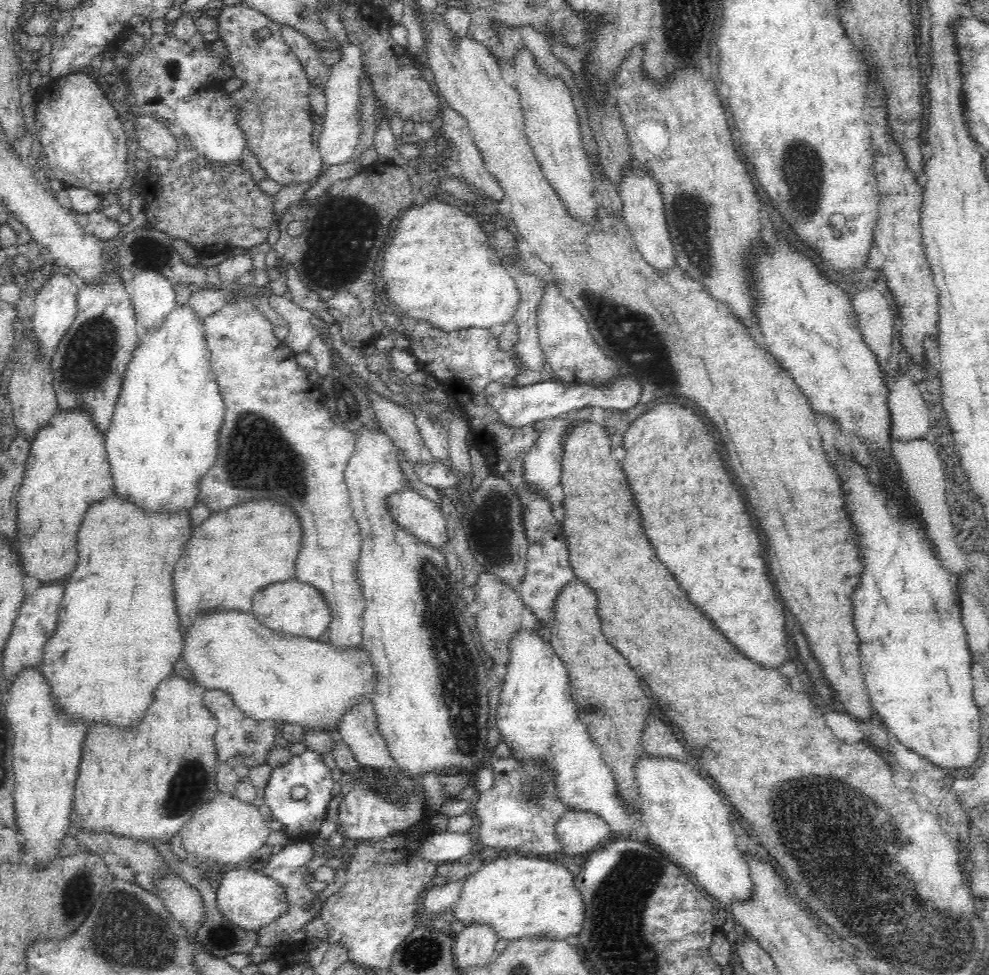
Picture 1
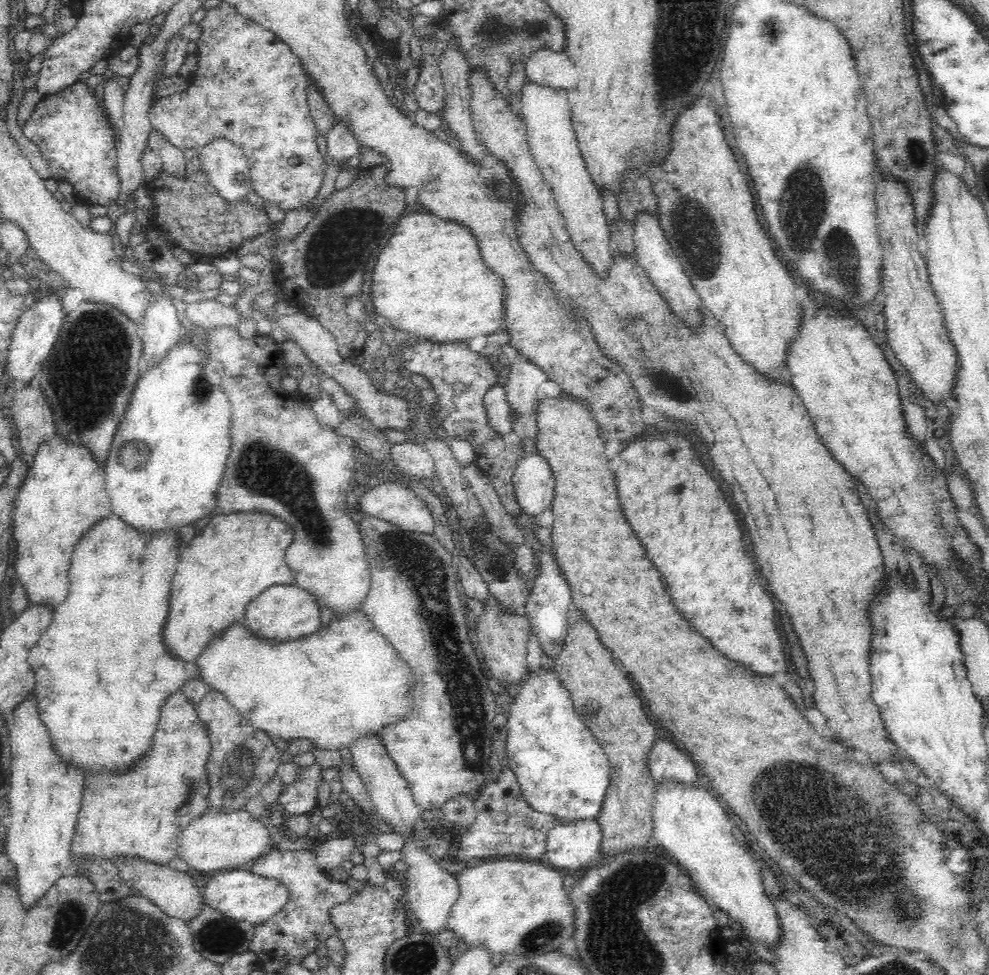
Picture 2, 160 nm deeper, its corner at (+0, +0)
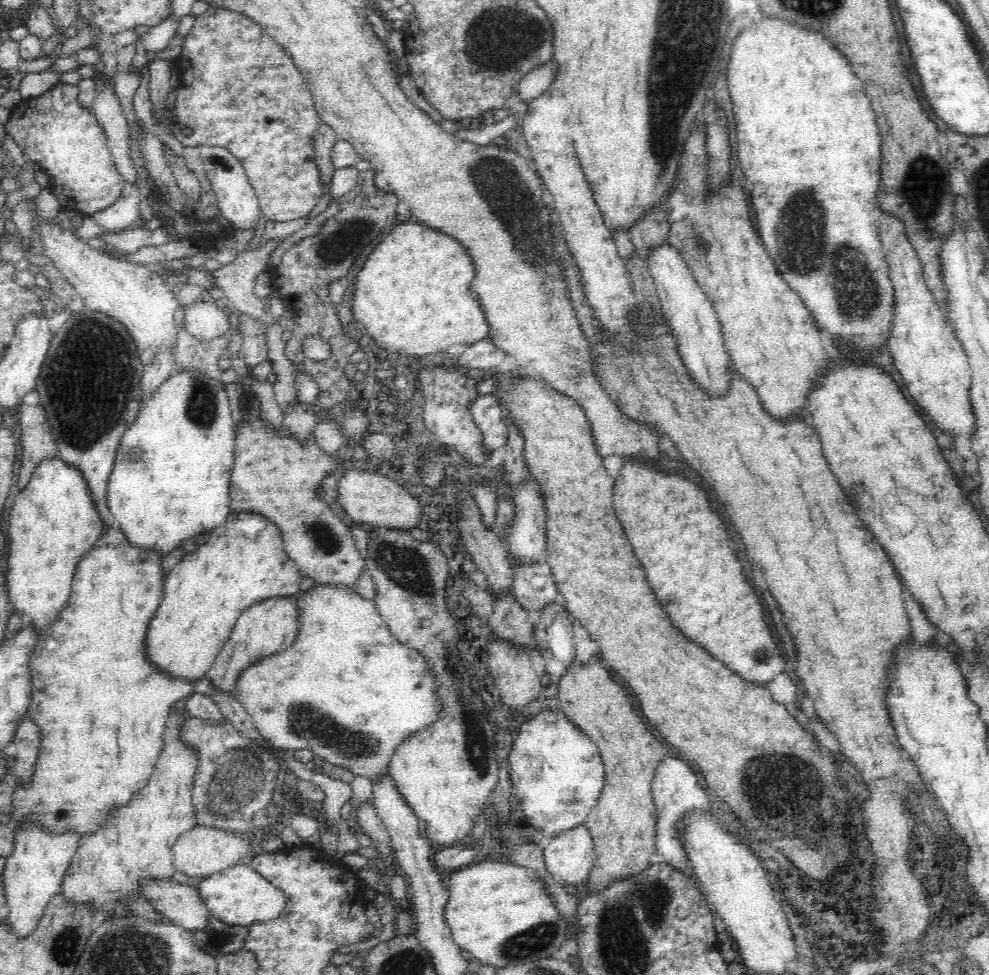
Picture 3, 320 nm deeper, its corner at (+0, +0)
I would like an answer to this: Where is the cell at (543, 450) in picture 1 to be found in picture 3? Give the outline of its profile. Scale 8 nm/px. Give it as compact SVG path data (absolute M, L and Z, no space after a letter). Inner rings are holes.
M528 473L513 488L511 497L515 505L516 514L510 527L508 547L516 561L538 561L545 559L546 546L546 510L544 510L544 496L542 496L542 484Z

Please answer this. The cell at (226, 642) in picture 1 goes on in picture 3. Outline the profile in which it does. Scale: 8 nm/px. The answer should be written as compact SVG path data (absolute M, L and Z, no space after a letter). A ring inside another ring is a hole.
M320 585L310 588L308 591L300 592L297 598L298 605L301 608L301 632L298 634L298 638L288 648L246 665L235 678L233 696L242 704L261 738L268 741L277 751L308 749L316 756L321 756L332 764L348 767L353 775L362 775L372 780L376 775L388 771L387 766L394 749L409 735L409 732L426 727L426 724L430 724L434 720L437 706L437 702L432 698L434 680L428 674L424 660L416 652L410 652L410 650L404 648L392 636L386 623L376 612L373 600L365 599L358 593L349 590Z

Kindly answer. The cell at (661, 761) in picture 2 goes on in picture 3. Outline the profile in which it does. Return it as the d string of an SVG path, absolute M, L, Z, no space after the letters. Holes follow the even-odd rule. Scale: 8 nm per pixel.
M665 754L656 765L651 782L651 795L653 796L657 812L655 851L662 854L665 862L672 865L672 867L689 873L689 860L685 857L679 840L677 840L675 820L682 815L682 812L690 809L710 811L710 806L713 804L706 797L706 790L698 783L698 777L696 777L692 768L684 760L669 756L668 754Z

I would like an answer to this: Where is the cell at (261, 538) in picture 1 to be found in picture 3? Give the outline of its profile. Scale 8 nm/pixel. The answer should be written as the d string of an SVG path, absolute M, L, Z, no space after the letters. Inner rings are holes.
M230 513L223 522L208 532L197 549L182 557L167 574L160 608L150 620L146 634L149 659L162 671L189 681L204 676L210 670L216 656L228 642L238 617L251 604L270 597L300 593L300 573L287 557L277 524L255 513Z

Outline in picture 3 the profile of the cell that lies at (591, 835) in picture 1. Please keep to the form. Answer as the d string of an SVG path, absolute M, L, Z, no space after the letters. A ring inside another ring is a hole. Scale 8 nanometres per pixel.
M578 825L550 836L548 844L543 848L545 865L550 874L564 881L563 886L573 885L583 889L584 883L588 880L592 867L595 865L594 843L592 833L586 825Z

